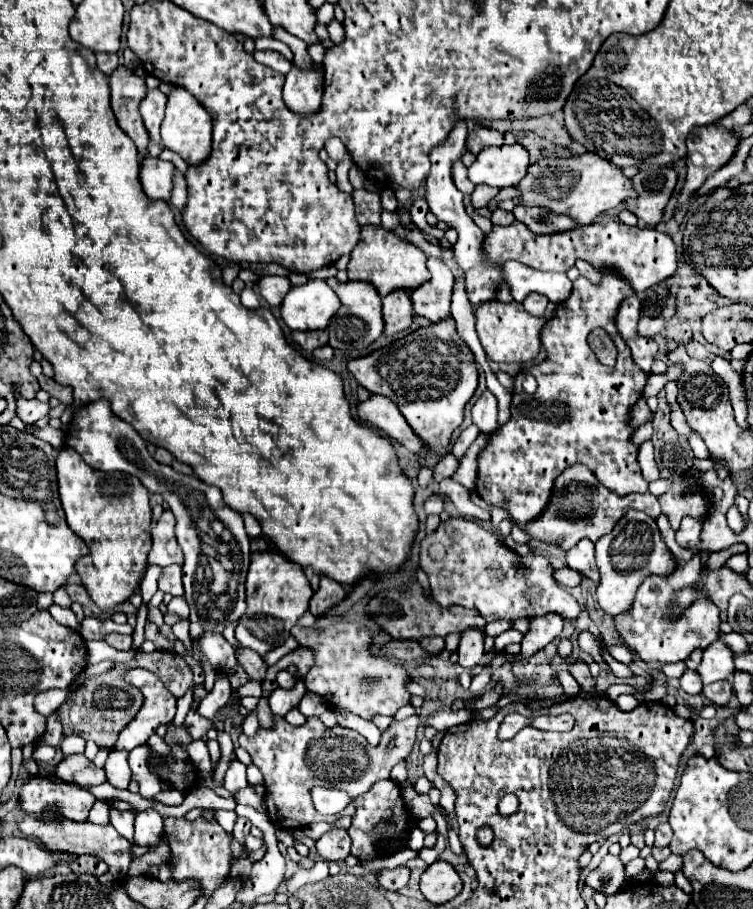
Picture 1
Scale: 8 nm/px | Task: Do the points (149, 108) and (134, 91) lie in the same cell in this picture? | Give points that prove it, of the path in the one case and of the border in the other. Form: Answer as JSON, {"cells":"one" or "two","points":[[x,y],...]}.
{"cells":"two","points":[[147,90],[147,95],[140,103],[139,110],[151,140]]}

